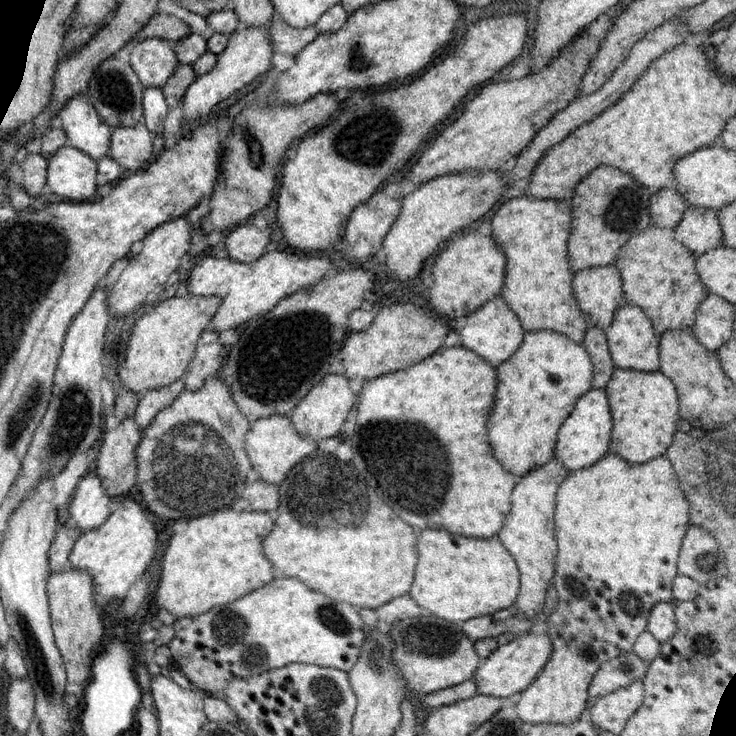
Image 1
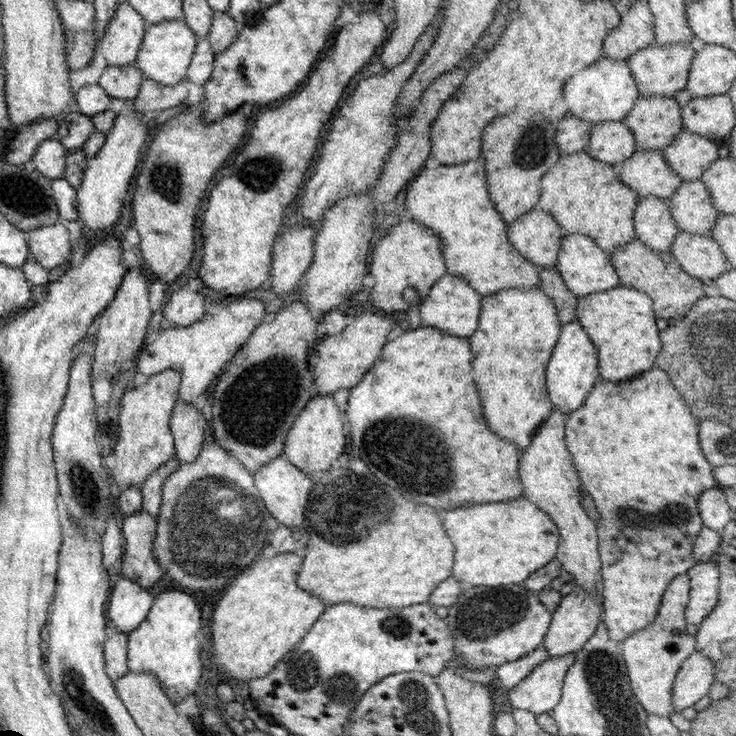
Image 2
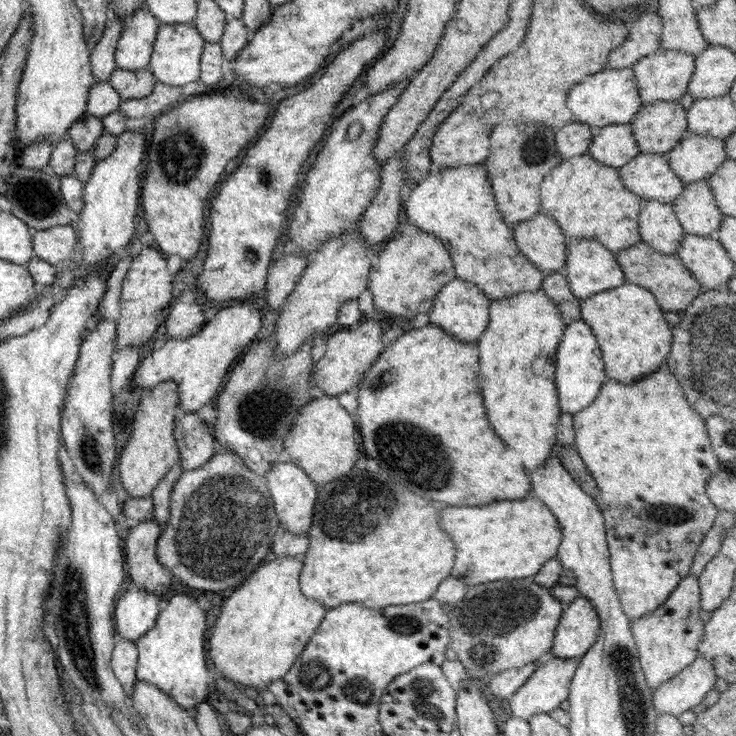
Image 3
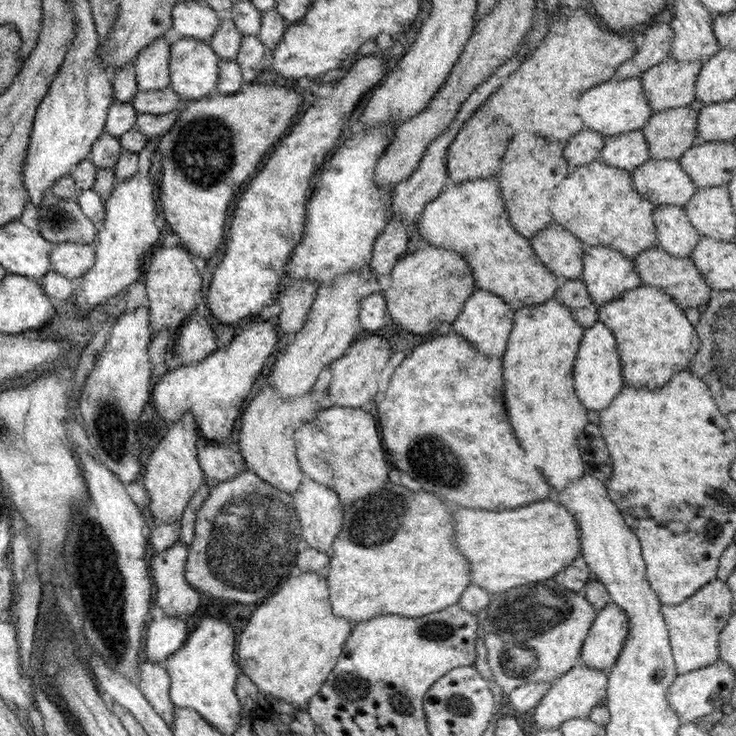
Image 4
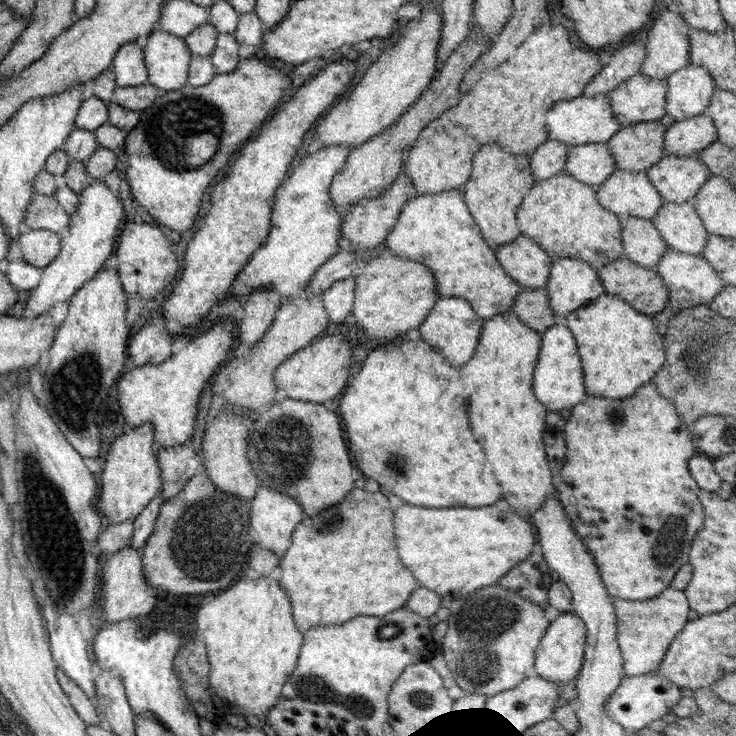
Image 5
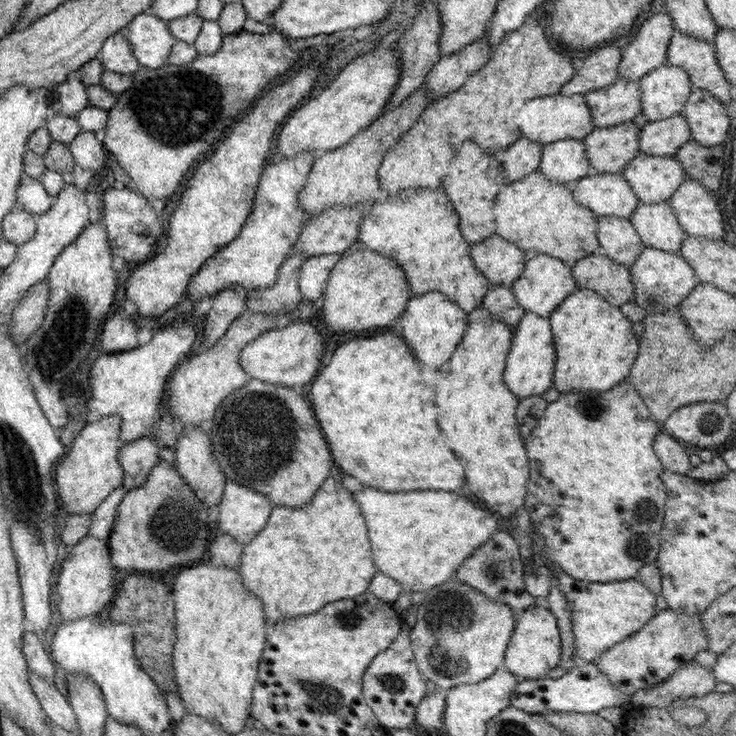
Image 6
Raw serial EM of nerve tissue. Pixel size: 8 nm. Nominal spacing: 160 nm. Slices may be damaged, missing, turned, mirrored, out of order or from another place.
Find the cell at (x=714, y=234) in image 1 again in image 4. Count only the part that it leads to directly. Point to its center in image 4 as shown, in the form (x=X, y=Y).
(x=628, y=151)

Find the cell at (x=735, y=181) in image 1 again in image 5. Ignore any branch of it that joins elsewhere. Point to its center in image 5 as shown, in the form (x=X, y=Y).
(x=580, y=120)

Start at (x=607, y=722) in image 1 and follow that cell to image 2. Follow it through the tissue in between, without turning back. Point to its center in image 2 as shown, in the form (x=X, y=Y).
(x=705, y=577)

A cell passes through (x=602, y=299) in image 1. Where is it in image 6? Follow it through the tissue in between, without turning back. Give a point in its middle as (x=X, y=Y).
(x=499, y=262)

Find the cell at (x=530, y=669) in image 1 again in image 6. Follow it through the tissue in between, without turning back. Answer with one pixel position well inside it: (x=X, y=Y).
(x=534, y=651)

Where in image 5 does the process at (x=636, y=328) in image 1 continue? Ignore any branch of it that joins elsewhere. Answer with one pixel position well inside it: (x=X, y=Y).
(x=572, y=283)

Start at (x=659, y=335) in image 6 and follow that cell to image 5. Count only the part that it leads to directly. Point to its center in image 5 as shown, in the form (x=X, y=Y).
(x=714, y=367)

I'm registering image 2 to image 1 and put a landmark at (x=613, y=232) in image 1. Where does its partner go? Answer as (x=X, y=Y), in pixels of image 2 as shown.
(x=540, y=164)

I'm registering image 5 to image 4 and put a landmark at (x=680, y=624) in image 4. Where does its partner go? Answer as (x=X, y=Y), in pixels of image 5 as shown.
(x=643, y=628)

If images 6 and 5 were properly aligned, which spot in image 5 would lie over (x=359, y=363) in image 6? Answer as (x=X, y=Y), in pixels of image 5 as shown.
(x=378, y=379)

